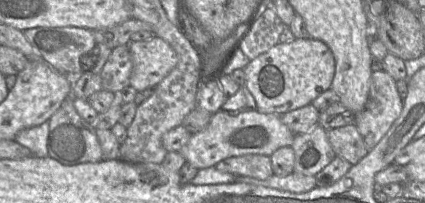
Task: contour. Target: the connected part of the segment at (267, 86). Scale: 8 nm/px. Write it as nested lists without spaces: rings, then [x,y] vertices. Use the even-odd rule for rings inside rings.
[[[295,38],[292,42],[278,43],[268,51],[251,60],[244,68],[245,86],[256,101],[256,109],[261,113],[282,115],[306,106],[321,93],[331,87],[335,73],[335,59],[330,48],[313,38]]]

